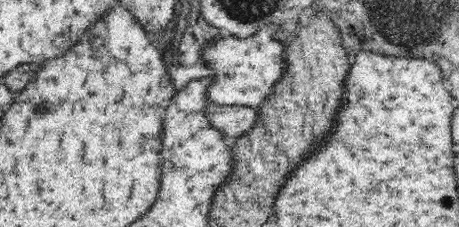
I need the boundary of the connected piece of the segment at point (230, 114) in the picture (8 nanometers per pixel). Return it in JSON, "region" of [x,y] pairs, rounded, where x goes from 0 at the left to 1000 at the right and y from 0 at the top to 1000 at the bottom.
{"region":[[[460,449],[447,467],[447,507],[486,599],[521,608],[560,537],[560,480],[521,463],[477,467]]]}

